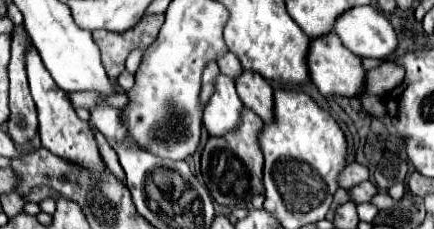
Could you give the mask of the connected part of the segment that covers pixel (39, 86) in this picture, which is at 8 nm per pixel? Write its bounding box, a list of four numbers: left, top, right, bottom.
[26,47,106,173]

